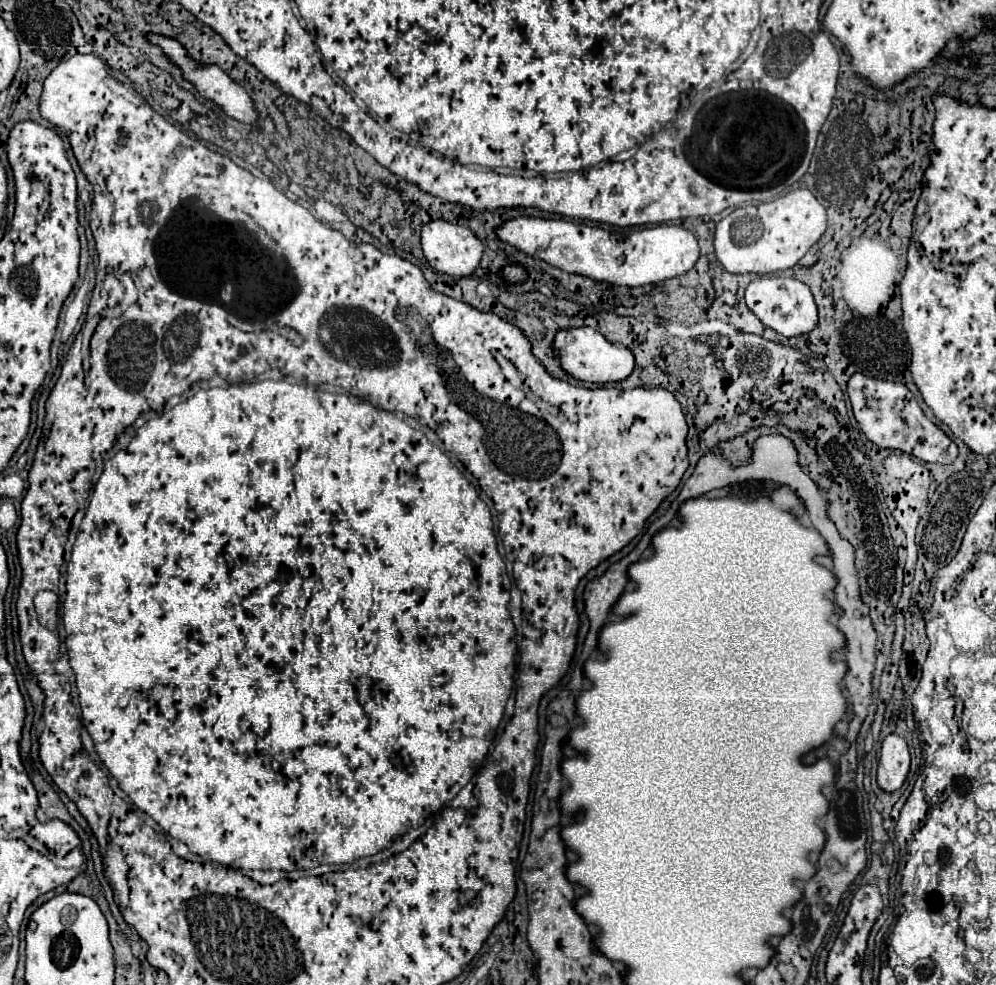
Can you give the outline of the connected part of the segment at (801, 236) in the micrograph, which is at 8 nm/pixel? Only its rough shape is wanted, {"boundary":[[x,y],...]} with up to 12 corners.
{"boundary":[[808,188],[736,208],[714,250],[732,274],[792,268],[824,234]]}

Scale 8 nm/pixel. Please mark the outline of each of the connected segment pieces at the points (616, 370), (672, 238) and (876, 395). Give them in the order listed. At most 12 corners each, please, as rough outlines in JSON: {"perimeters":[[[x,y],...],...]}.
{"perimeters":[[[582,326],[558,330],[554,352],[576,380],[628,378],[634,354]],[[516,218],[498,238],[598,282],[686,274],[696,236],[670,224],[614,238],[572,220]],[[854,374],[848,396],[876,446],[952,464],[958,446],[904,384]]]}

